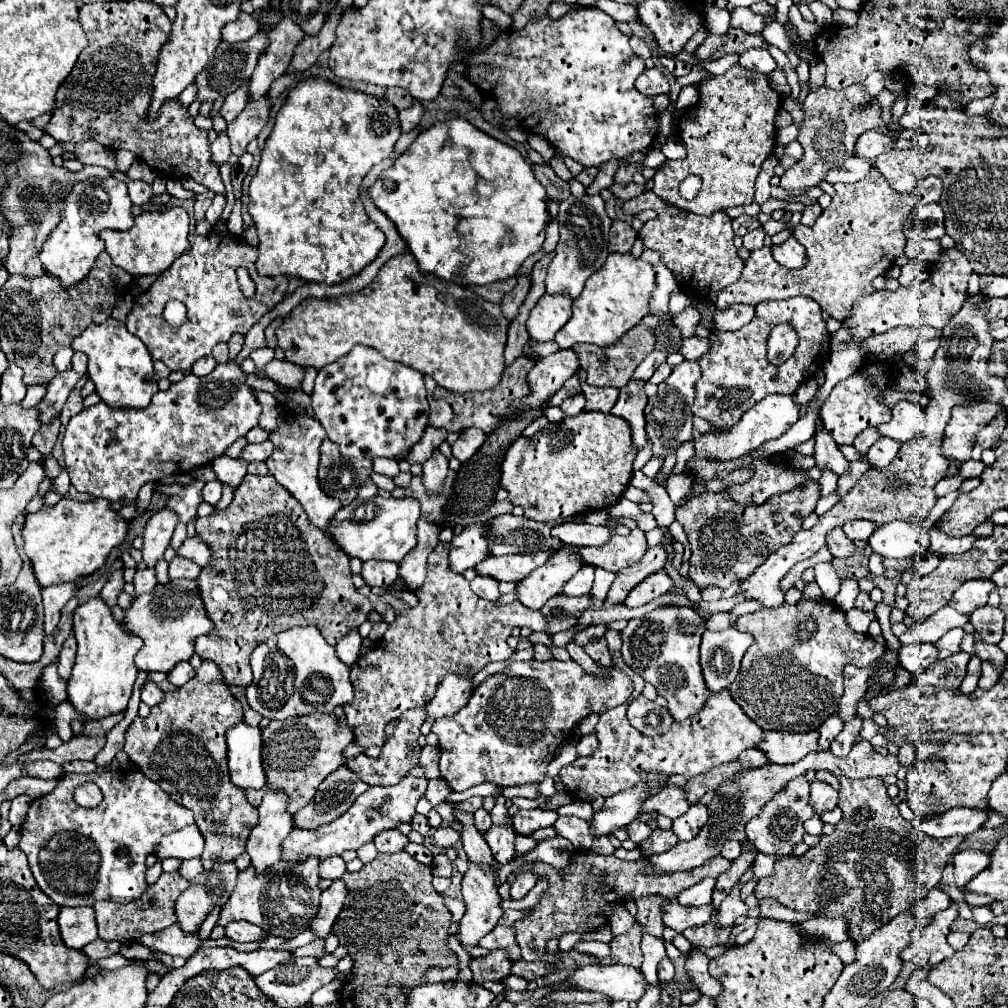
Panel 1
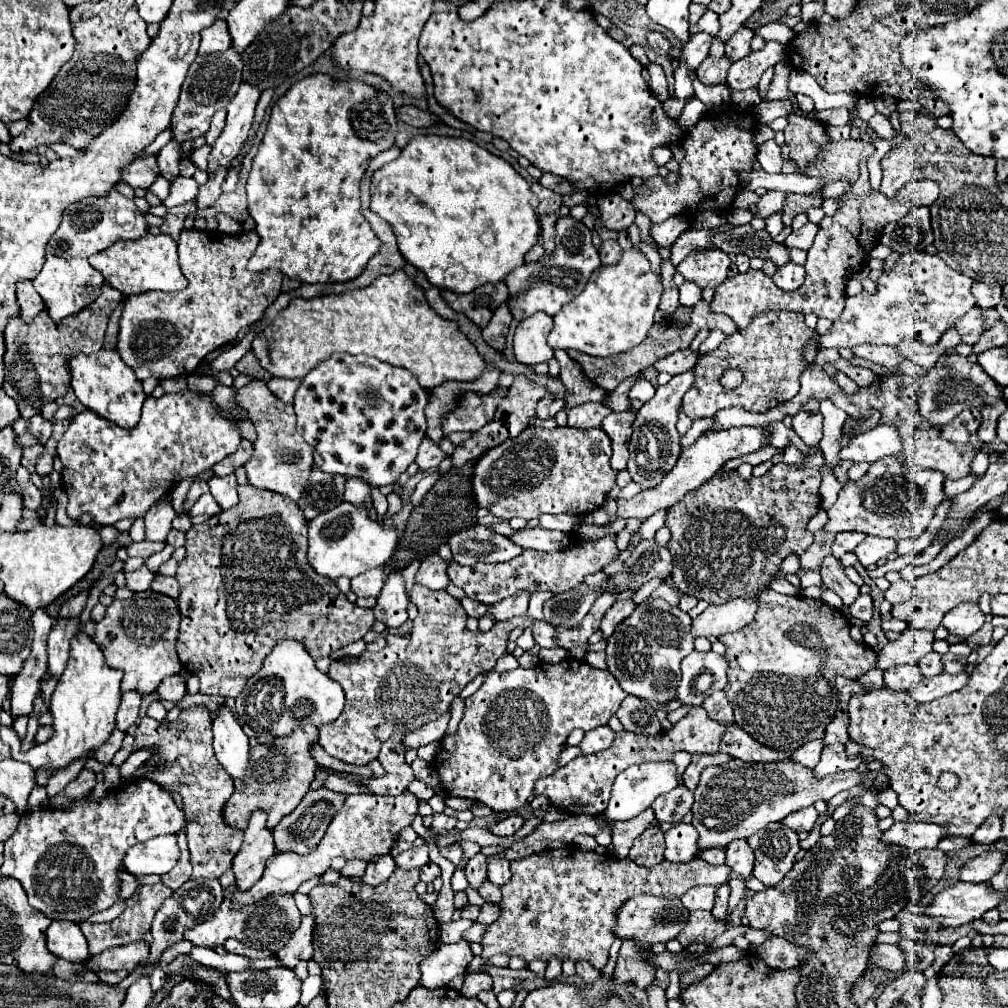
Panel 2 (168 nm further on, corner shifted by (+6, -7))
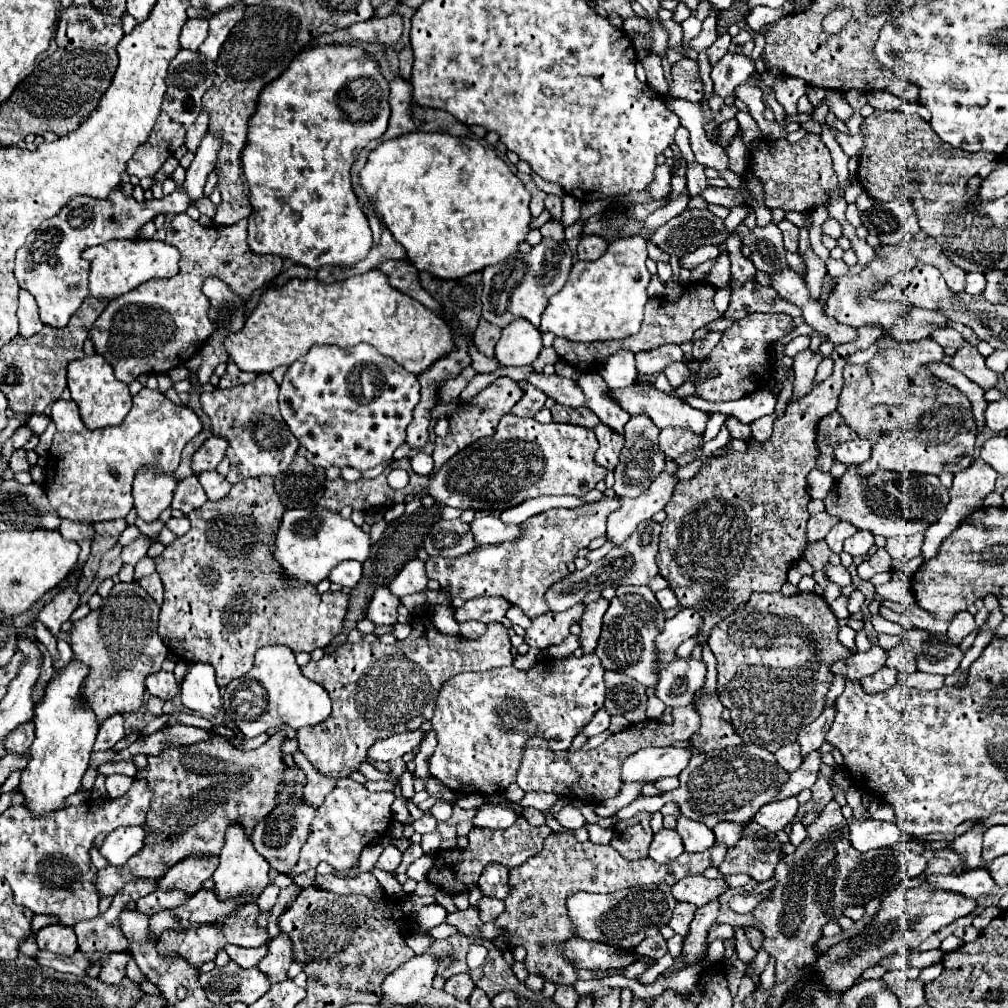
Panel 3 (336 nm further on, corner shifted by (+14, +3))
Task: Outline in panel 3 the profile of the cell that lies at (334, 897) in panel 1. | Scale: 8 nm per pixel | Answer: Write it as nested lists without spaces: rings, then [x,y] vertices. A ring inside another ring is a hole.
[[[282,933],[268,943],[268,955],[258,963],[260,973],[264,973],[270,981],[270,985],[286,981],[286,971],[292,965],[292,945],[288,937],[282,937]]]

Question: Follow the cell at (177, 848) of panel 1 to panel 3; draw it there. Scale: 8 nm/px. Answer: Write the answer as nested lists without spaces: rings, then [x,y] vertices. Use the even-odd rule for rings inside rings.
[[[122,827],[106,835],[100,845],[100,855],[110,865],[124,865],[138,849],[144,845],[144,829],[142,827]]]

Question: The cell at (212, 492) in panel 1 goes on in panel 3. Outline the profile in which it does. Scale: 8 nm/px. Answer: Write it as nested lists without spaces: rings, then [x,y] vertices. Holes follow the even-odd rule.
[[[192,475],[178,483],[178,489],[176,489],[174,501],[172,501],[172,509],[178,509],[184,515],[188,515],[190,511],[202,507],[206,501],[208,501],[208,497],[206,497],[206,493],[202,493],[202,485]]]

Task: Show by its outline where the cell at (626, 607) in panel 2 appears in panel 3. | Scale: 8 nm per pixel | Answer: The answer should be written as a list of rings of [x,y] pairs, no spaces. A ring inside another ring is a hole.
[[[598,599],[590,605],[586,605],[582,617],[580,617],[580,649],[584,653],[592,653],[596,649],[596,641],[600,637],[600,625],[602,625],[602,617],[606,613],[606,599]]]

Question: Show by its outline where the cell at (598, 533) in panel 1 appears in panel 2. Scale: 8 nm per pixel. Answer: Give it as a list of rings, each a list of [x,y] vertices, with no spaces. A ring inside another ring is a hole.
[[[540,525],[534,529],[522,529],[516,535],[510,537],[514,543],[518,543],[524,549],[536,549],[536,551],[564,551],[570,547],[570,535],[564,531],[548,531]]]

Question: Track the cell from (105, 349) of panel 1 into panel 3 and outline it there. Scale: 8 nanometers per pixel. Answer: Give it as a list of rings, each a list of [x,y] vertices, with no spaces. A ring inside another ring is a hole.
[[[92,355],[92,357],[72,361],[68,365],[68,389],[80,409],[80,417],[88,429],[120,425],[132,405],[132,395],[128,393],[128,385],[122,385],[122,381],[118,381],[114,377],[110,363],[102,355]]]

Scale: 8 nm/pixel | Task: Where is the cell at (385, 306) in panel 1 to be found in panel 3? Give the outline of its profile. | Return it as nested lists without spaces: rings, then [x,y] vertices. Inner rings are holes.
[[[376,269],[334,283],[320,283],[316,279],[288,279],[282,287],[264,289],[256,309],[250,313],[244,327],[238,333],[230,333],[224,341],[224,347],[228,351],[230,363],[236,363],[242,371],[270,373],[280,365],[292,365],[312,345],[348,347],[358,345],[362,341],[374,345],[382,355],[392,357],[414,375],[426,371],[430,363],[434,363],[438,357],[442,357],[442,353],[454,347],[446,323],[412,297],[406,297],[404,293],[390,289],[390,285],[386,285],[386,279],[380,277]]]

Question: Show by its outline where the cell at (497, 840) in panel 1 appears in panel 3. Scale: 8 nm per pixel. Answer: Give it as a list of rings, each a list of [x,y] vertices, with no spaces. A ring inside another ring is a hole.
[[[486,865],[478,879],[480,891],[484,897],[496,897],[506,899],[510,885],[508,885],[508,869],[502,865]]]

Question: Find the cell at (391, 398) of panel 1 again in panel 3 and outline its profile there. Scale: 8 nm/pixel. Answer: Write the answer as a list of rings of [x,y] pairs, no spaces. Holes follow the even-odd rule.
[[[314,345],[304,357],[296,359],[280,383],[278,405],[282,419],[306,449],[306,459],[316,467],[354,467],[358,471],[372,469],[392,459],[398,445],[406,441],[406,427],[412,421],[412,409],[418,403],[420,385],[416,375],[406,371],[394,359],[380,355],[372,345],[354,347]]]

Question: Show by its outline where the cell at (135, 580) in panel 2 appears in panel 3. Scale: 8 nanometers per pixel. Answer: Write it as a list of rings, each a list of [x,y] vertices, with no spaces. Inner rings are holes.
[[[140,533],[138,539],[134,539],[132,543],[128,543],[128,545],[122,549],[122,559],[124,559],[124,563],[136,565],[136,563],[146,555],[150,543],[152,543],[152,537]]]

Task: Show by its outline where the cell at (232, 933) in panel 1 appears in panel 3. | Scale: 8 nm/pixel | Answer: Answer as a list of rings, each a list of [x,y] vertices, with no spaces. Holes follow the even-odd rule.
[[[228,945],[224,951],[228,953],[230,961],[234,961],[238,967],[250,969],[250,967],[256,967],[260,963],[260,959],[266,955],[268,947],[260,945],[260,947],[254,947],[254,949],[238,949],[236,945]]]

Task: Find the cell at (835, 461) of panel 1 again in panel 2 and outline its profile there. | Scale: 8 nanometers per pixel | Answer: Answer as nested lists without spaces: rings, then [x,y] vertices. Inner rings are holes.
[[[810,401],[810,403],[806,403],[800,411],[798,411],[798,415],[794,415],[794,419],[792,419],[792,427],[794,427],[794,431],[800,435],[800,439],[806,443],[806,445],[810,445],[810,447],[814,447],[814,445],[818,445],[820,443],[820,439],[822,439],[822,421],[824,421],[824,417],[822,417],[822,413],[820,413],[820,403],[818,401]]]

